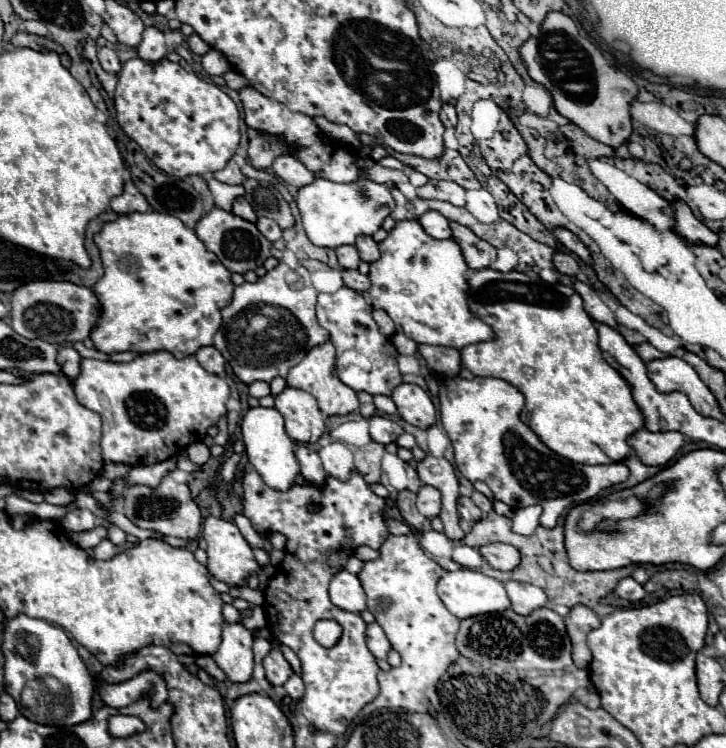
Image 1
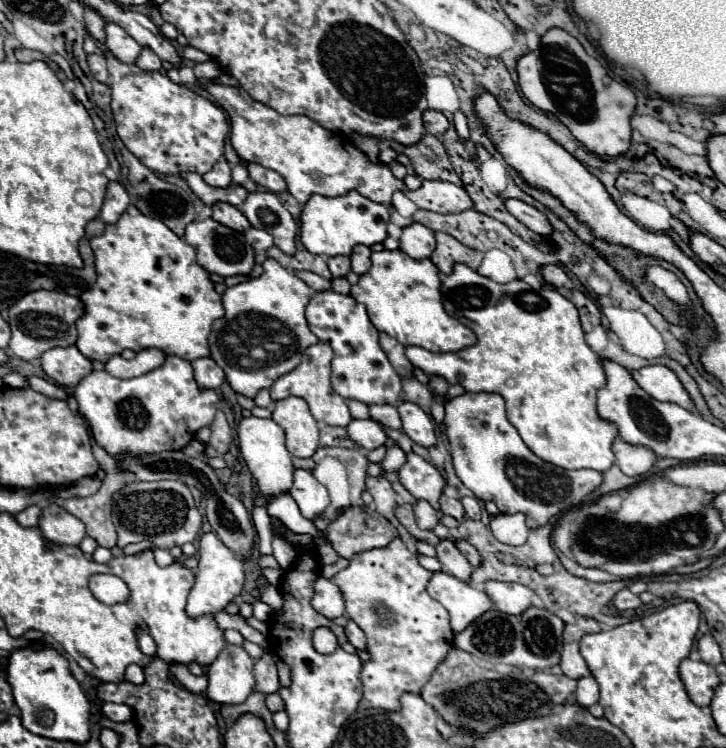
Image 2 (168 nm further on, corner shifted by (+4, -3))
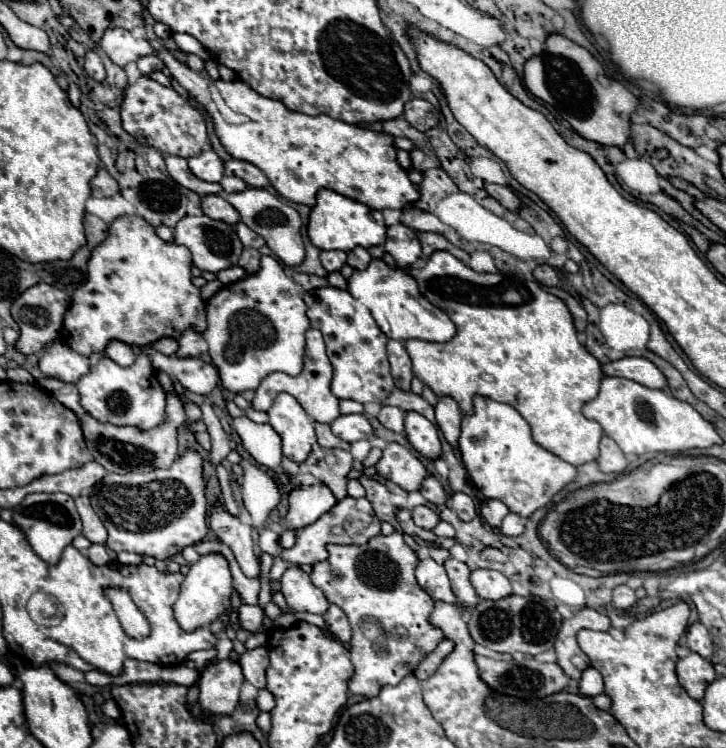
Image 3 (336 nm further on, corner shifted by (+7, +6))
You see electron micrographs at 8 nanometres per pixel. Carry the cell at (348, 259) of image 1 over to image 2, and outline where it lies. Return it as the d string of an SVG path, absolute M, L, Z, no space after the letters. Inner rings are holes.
M336 255L336 257L328 257L326 259L330 271L334 277L346 277L350 271L350 257L346 255Z

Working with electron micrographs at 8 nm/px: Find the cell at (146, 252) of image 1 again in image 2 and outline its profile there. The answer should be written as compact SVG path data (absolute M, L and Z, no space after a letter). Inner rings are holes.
M124 213L118 223L106 225L102 235L92 237L90 245L96 257L98 279L88 291L80 295L86 311L76 321L76 347L84 357L104 363L112 355L122 353L124 349L132 349L138 353L148 347L160 349L166 355L178 355L186 361L210 355L208 335L212 323L224 315L222 297L214 291L210 273L196 263L194 249L182 237L178 237L168 225L160 223L160 219L152 219L142 213Z

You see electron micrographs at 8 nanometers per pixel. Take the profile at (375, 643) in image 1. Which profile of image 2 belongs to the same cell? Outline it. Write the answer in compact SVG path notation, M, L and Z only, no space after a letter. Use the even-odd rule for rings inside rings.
M350 621L350 623L346 625L346 635L348 635L348 641L350 641L358 651L364 651L364 649L366 649L366 635L364 635L364 631L360 631L360 627L358 627L354 621Z

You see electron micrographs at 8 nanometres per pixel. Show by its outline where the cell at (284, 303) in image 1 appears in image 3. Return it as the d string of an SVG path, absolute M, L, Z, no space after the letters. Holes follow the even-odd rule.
M261 256L259 272L235 284L227 284L217 294L213 294L207 302L207 328L203 338L209 344L211 362L219 370L221 386L233 394L239 394L245 390L257 390L259 382L271 372L285 372L289 376L297 376L303 370L305 332L309 328L305 312L307 306L303 302L301 286L285 274L281 264L273 256Z

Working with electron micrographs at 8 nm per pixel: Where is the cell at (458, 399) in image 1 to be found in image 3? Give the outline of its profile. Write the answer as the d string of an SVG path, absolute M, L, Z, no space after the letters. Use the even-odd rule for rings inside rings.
M475 396L473 404L473 416L463 416L461 422L459 448L465 470L485 498L501 500L511 512L527 518L575 480L577 468L535 444L531 426L513 406L483 396Z

